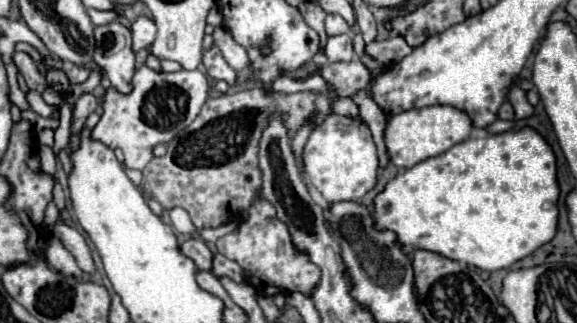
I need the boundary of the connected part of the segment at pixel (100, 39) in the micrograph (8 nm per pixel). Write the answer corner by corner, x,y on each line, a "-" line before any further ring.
118,20
94,30
96,52
94,62
106,68
106,76
120,94
132,92
134,76
134,52
132,52
132,34

